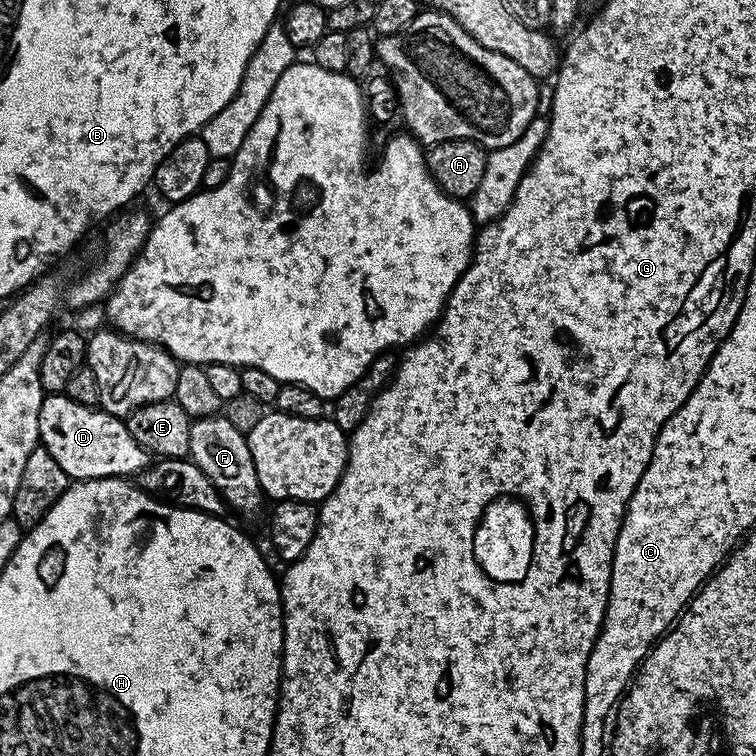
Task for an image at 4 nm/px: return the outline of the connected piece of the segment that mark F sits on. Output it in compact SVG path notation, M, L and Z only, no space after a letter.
M224 414L201 416L193 419L190 426L190 450L192 463L214 482L221 498L229 509L236 512L256 512L266 500L258 482L258 470L254 470L254 458L250 458L247 435L240 433Z

